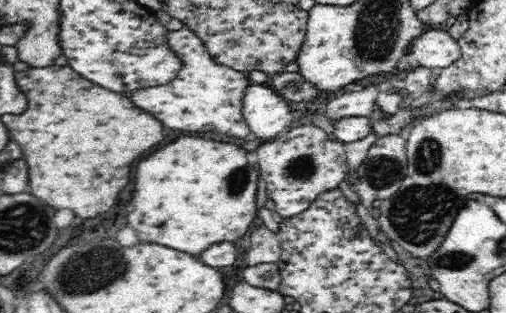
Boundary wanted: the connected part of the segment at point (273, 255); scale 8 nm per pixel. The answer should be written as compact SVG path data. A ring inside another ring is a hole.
M261 224L250 234L250 250L248 250L247 266L264 263L277 263L281 255L281 239Z

